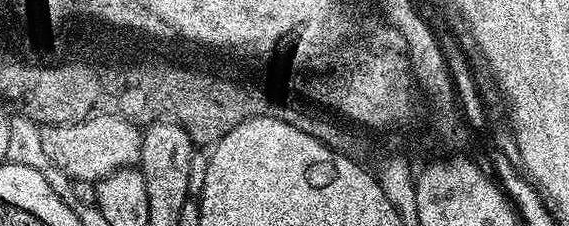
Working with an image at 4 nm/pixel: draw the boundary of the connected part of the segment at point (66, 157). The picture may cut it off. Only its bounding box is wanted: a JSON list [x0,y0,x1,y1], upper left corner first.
[40,116,144,184]

